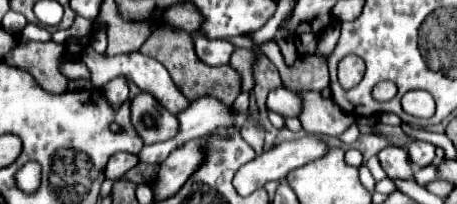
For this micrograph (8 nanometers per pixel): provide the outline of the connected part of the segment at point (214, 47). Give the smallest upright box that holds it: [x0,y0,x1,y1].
[191,31,235,65]

